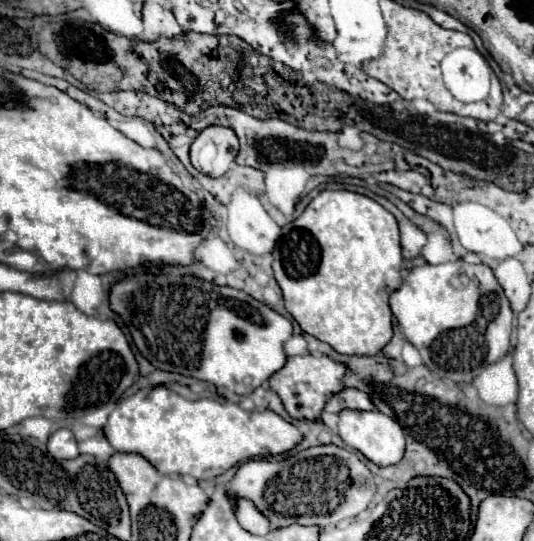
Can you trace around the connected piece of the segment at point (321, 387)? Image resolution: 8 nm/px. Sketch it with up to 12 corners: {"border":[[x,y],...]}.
{"border":[[302,336],[268,382],[296,420],[318,422],[348,366],[312,356]]}

